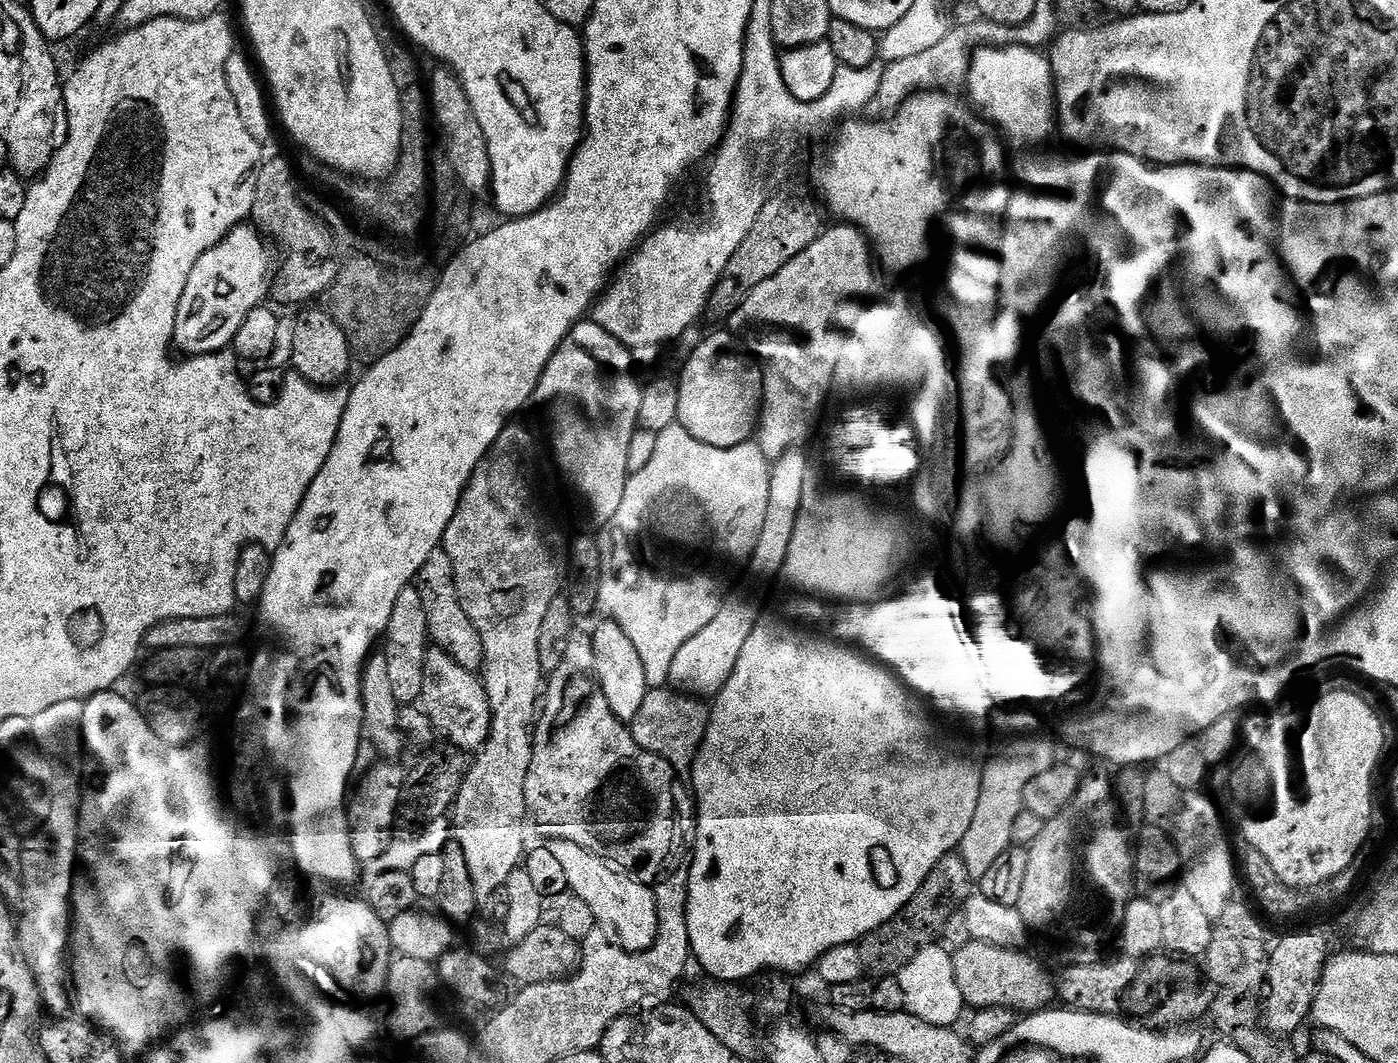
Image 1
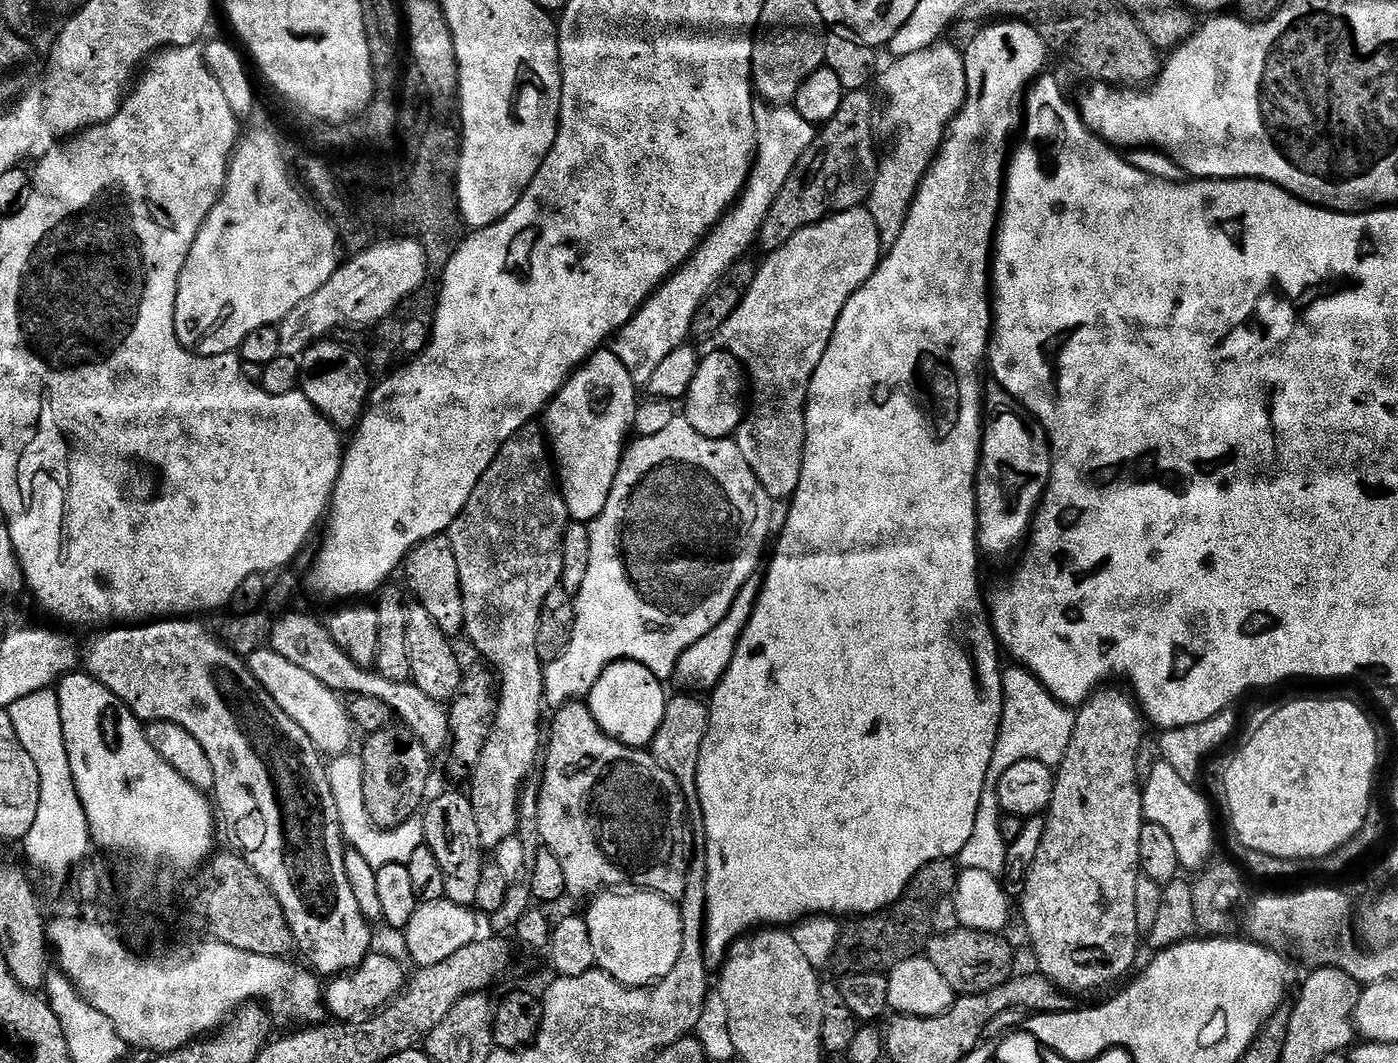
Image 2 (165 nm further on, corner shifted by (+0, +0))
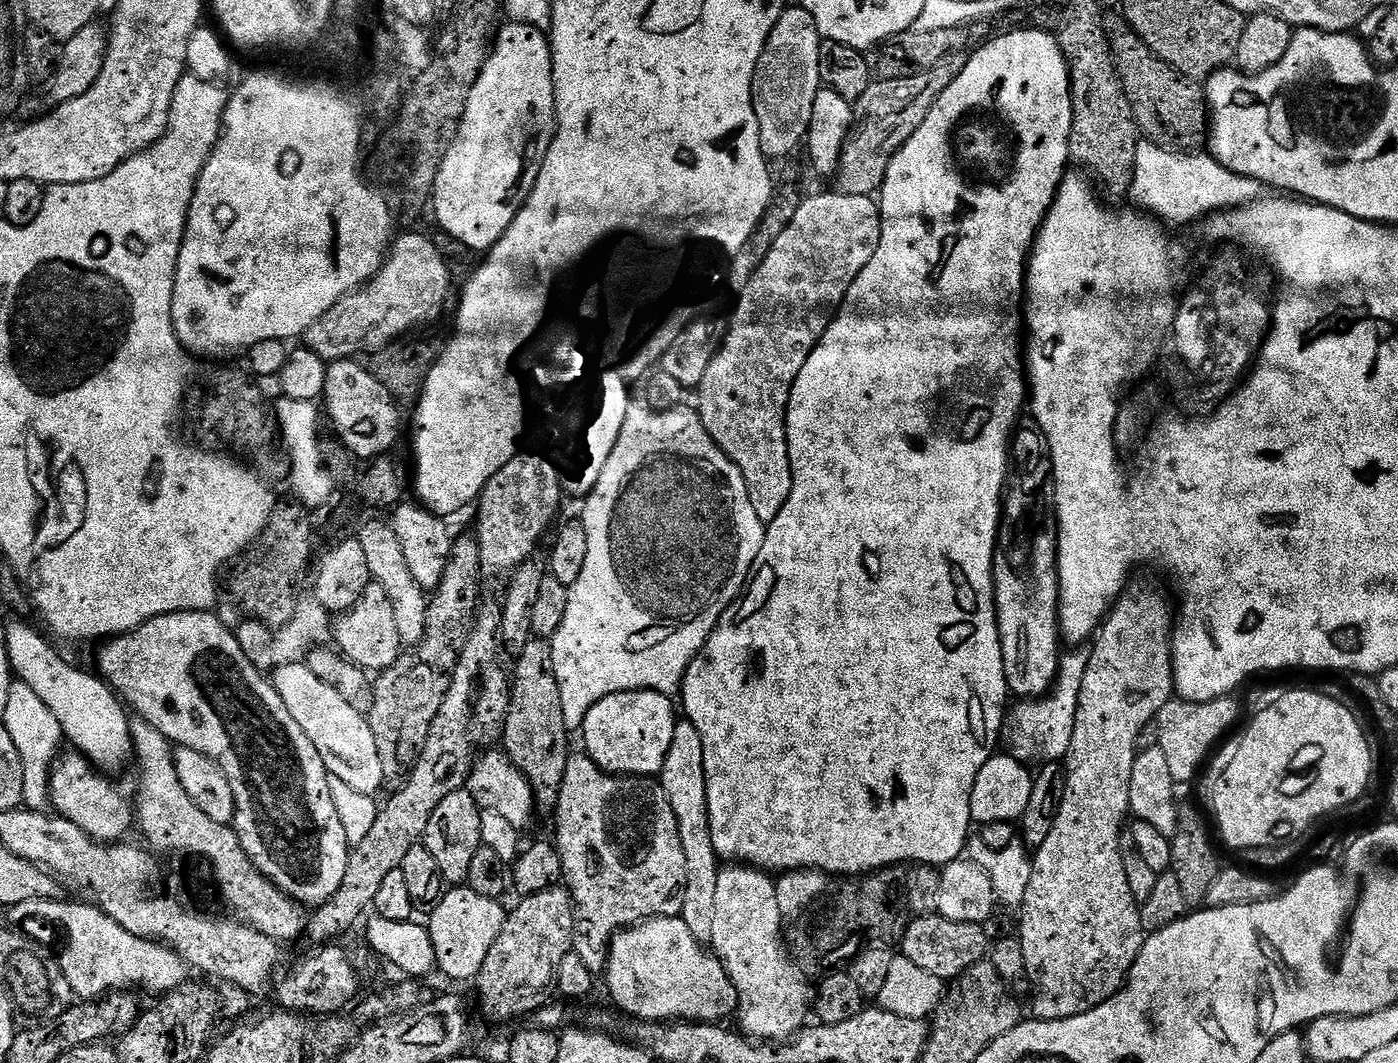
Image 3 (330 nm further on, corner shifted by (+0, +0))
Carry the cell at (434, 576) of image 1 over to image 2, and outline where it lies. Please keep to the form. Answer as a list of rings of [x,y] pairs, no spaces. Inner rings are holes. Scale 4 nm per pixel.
[[[447,535],[435,536],[423,540],[403,562],[402,576],[408,579],[407,591],[416,595],[415,603],[425,608],[434,618],[434,626],[450,638],[456,638],[464,632],[464,599],[458,574],[458,558],[450,546]]]

